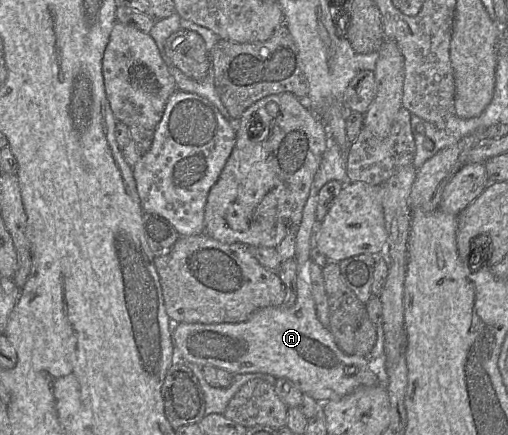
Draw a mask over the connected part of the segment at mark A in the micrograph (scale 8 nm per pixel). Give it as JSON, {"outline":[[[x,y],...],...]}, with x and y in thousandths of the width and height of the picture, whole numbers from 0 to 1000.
{"outline":[[[614,423],[581,538],[585,667],[579,697],[514,708],[486,736],[470,743],[341,745],[339,777],[346,825],[356,825],[366,837],[390,837],[396,844],[421,841],[459,862],[522,857],[543,871],[561,869],[626,926],[661,920],[707,890],[752,878],[752,860],[740,844],[734,841],[734,851],[726,844],[724,821],[673,809],[661,793],[648,754],[638,752],[624,729],[606,644],[606,602],[612,598],[612,538],[618,520],[630,513],[620,499],[626,439]]]}

